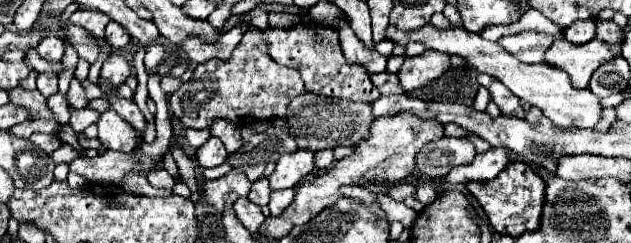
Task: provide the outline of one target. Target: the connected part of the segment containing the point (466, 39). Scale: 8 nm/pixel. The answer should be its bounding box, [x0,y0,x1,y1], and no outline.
[385,24,601,128]

